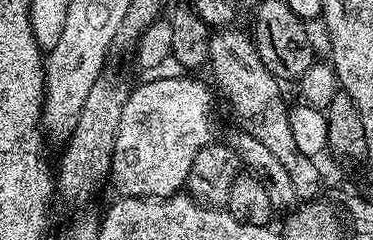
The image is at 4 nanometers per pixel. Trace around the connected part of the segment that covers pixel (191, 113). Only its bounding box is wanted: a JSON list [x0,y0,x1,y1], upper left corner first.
[111,78,213,198]

